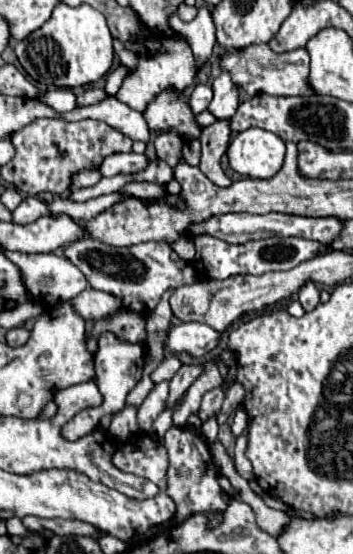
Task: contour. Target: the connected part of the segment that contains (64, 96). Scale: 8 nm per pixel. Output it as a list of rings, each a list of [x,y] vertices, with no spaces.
[[[65,88],[53,90],[53,92],[43,92],[37,96],[37,100],[51,106],[59,114],[71,112],[75,108],[75,94],[71,90],[65,90]]]

